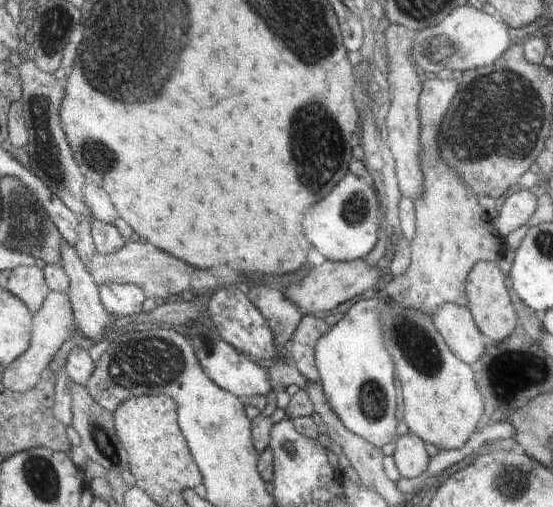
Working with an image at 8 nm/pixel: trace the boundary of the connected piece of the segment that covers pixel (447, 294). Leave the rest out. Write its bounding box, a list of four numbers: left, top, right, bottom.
[381,76,503,314]

